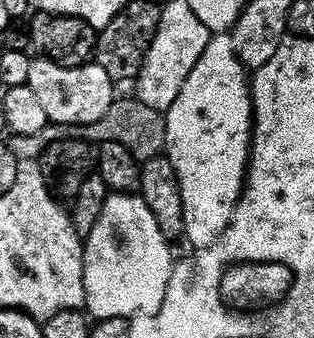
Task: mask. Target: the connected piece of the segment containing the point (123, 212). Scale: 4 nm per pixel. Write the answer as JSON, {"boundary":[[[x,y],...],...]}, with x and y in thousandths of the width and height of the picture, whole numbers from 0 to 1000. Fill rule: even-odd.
{"boundary":[[[360,571],[338,580],[303,683],[268,704],[268,905],[280,929],[325,953],[503,926],[519,908],[557,787],[538,725],[541,704],[506,683],[481,612],[468,612],[446,577]]]}

